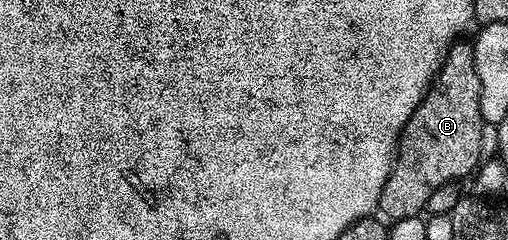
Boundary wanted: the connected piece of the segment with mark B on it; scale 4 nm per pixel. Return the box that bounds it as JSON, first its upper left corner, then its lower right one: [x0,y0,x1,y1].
[379,42,487,221]

